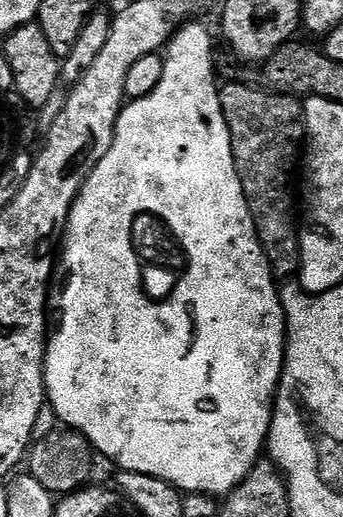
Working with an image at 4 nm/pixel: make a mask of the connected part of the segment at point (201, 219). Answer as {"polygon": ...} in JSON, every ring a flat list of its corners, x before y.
{"polygon":[[190,20,181,27,182,46,171,45,165,51,164,76,160,76,160,84,148,96,127,101,122,108,122,114,116,124,114,143,108,148,108,156,96,164,96,168,88,176,88,180,82,185,78,199,72,204,70,215,66,221,64,237,60,242,60,257,56,262,56,277,52,282,52,329,49,331,46,340,46,397,55,410,57,421,63,427,71,431,78,431,91,447,100,455,111,458,118,465,119,471,131,470,144,476,156,476,168,484,172,484,177,490,186,494,209,494,211,496,228,496,242,481,250,475,250,471,258,465,260,455,267,445,270,437,270,421,274,415,274,398,278,394,278,381,282,375,282,361,286,358,286,313,282,307,282,295,279,287,274,287,276,275,270,269,268,260,262,251,262,245,258,239,258,231,254,229,252,212,248,208,248,200,244,196,244,188,240,184,238,170,234,167,234,149,228,132,228,124,224,120,222,111,222,95,219,83,214,83,214,42,210,39,210,30,200,23]]}

